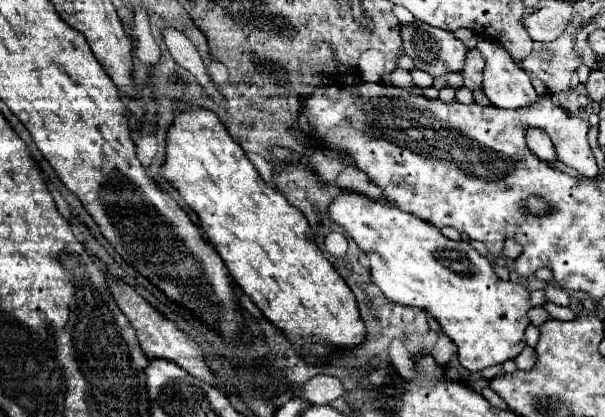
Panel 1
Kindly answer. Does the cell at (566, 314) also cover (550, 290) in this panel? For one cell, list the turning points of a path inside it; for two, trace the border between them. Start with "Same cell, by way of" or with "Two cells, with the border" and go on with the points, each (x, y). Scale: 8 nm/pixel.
Two cells, with the border (549, 302), (555, 303), (555, 305), (560, 305), (563, 307), (569, 306)

